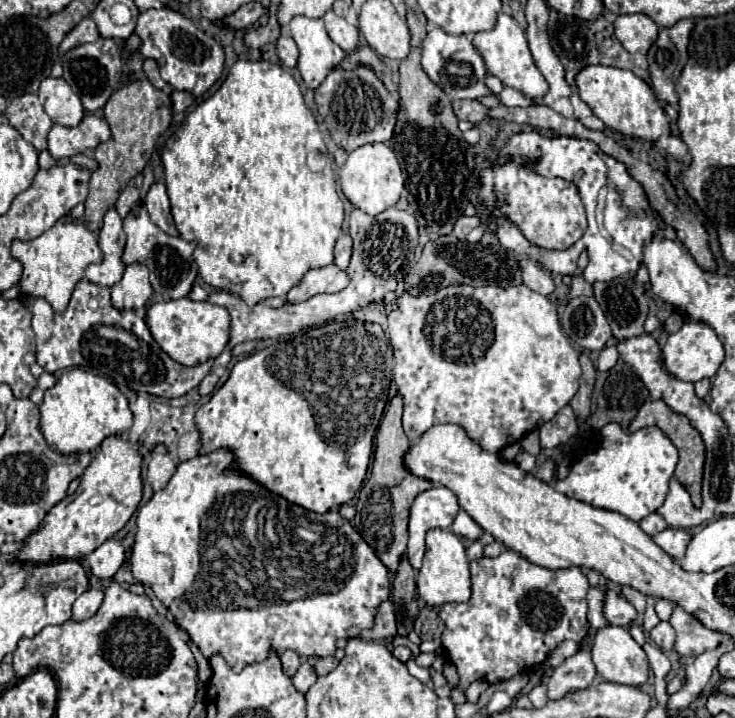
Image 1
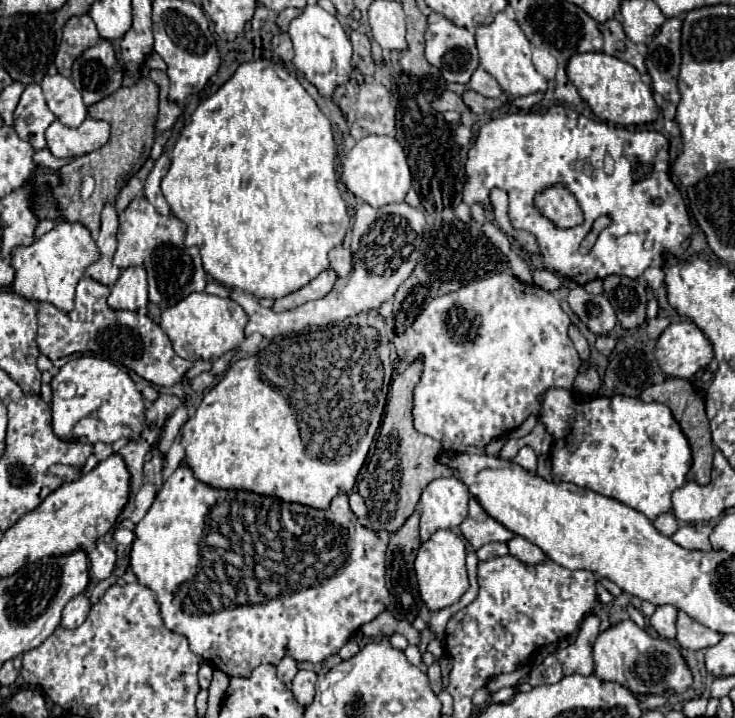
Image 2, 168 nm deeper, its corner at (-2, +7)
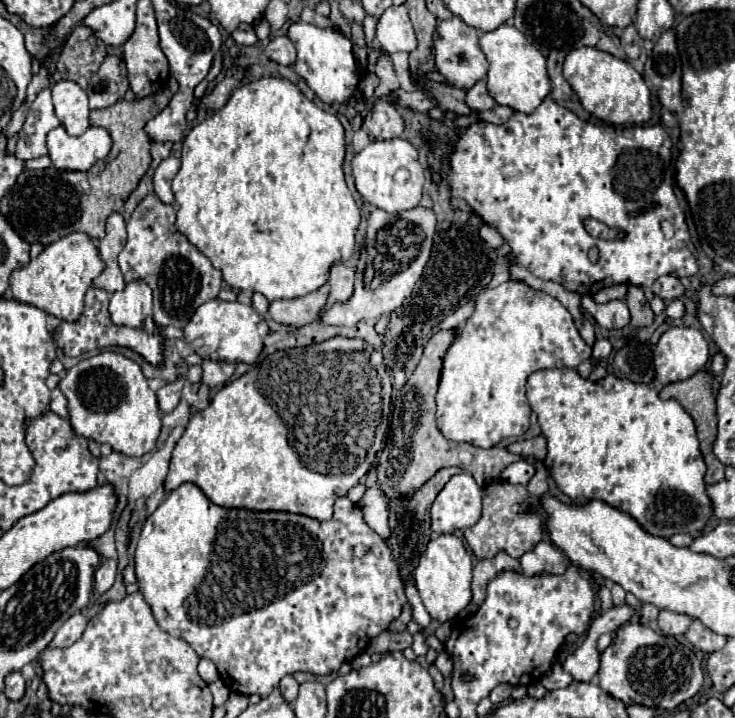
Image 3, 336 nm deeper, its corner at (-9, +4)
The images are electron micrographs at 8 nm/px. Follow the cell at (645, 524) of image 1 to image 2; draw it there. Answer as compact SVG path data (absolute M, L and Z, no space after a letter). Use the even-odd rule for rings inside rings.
M671 513L659 515L659 517L653 521L653 525L655 525L655 529L657 529L661 535L667 535L667 537L671 537L671 535L679 529L677 519L675 519Z

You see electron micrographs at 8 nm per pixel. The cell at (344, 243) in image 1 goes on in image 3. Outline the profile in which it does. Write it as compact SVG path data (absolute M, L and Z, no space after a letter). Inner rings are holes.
M334 264L330 270L330 296L326 302L326 308L334 302L346 302L352 296L352 284L354 284L354 268L348 264Z

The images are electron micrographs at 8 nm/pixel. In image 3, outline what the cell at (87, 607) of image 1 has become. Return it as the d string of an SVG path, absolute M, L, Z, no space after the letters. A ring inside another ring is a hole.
M82 612L72 614L72 616L60 626L60 630L56 632L56 636L54 636L54 640L50 642L50 646L60 646L60 648L62 648L62 646L74 644L74 642L84 634L86 626L88 626L88 618L86 618Z

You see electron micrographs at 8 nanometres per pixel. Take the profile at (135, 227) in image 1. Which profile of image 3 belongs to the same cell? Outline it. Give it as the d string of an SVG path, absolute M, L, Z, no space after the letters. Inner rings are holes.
M148 194L128 220L128 240L118 256L124 280L146 280L154 292L154 322L158 326L184 328L194 310L212 300L220 292L222 274L200 254L184 234L176 230L176 210L160 202L156 194Z

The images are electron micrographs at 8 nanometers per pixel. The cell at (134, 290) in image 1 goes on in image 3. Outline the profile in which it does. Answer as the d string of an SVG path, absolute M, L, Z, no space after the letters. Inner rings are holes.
M132 280L110 300L110 320L114 324L138 328L152 314L152 290L144 280Z

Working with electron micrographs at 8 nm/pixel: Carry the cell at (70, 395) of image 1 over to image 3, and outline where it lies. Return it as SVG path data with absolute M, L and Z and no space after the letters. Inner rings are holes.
M100 352L70 368L58 386L68 400L70 424L78 436L100 444L108 442L116 452L128 456L154 450L160 434L160 410L156 394L148 388L136 362L116 352Z

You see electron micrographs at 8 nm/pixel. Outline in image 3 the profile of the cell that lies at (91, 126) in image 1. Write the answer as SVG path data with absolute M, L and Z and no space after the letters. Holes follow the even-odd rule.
M64 126L48 134L48 156L58 170L88 170L94 162L108 156L112 148L110 132L90 126L82 136L70 136Z

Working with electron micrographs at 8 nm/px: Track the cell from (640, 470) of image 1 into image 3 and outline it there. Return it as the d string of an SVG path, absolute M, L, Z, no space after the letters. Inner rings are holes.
M540 370L528 378L526 396L538 414L542 434L548 440L544 466L556 480L558 488L576 504L598 498L606 504L628 512L644 530L654 536L670 538L672 534L696 534L712 518L712 504L706 494L702 460L696 428L690 414L676 400L660 400L658 392L646 384L634 384L608 374L600 382L584 380L576 370Z

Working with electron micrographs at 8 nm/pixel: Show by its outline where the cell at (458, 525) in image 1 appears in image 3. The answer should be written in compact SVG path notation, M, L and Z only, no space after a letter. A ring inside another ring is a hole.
M496 480L486 484L482 492L482 516L474 526L464 530L464 538L478 558L492 558L502 550L514 558L520 558L526 550L534 548L534 544L544 538L542 520L538 516L536 506L526 500L528 492L524 486Z

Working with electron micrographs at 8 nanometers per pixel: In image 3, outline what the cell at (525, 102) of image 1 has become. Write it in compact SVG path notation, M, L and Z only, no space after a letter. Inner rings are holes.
M486 80L476 82L476 84L468 90L468 94L466 94L466 104L468 104L472 110L476 110L476 112L480 112L480 110L490 110L490 108L496 106L496 100L488 94Z

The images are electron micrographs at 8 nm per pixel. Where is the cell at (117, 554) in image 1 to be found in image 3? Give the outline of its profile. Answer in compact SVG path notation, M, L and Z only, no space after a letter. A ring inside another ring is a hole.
M104 560L100 564L100 568L96 570L96 592L98 594L104 594L112 584L114 584L114 576L116 576L116 560Z

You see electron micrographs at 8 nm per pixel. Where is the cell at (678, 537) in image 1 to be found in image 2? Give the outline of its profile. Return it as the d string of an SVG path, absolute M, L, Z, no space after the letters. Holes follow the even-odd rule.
M697 523L697 525L685 525L679 527L679 531L671 537L677 545L685 549L699 549L699 551L711 551L709 535L713 531L713 523Z

